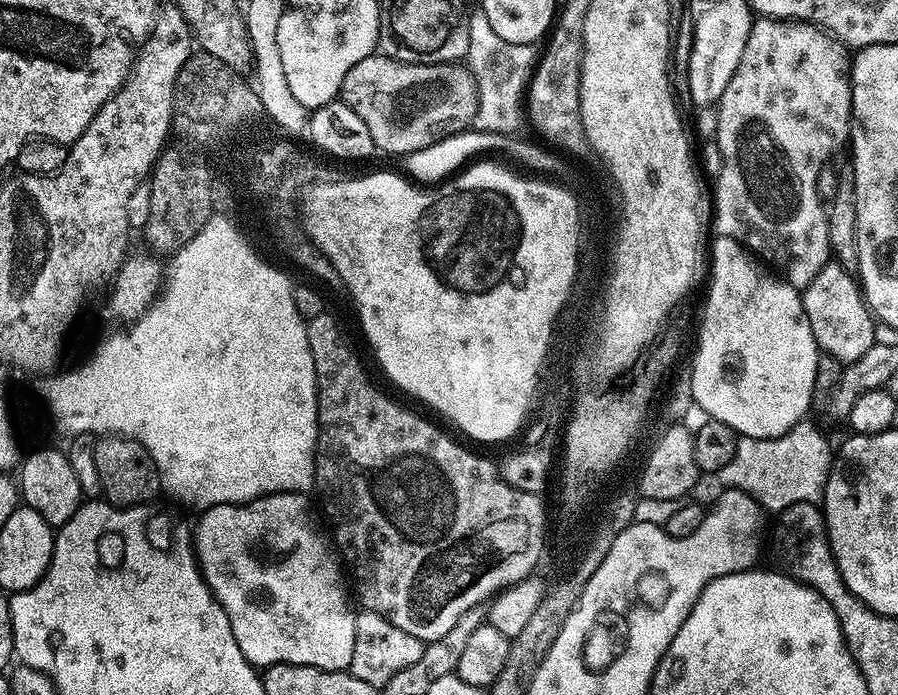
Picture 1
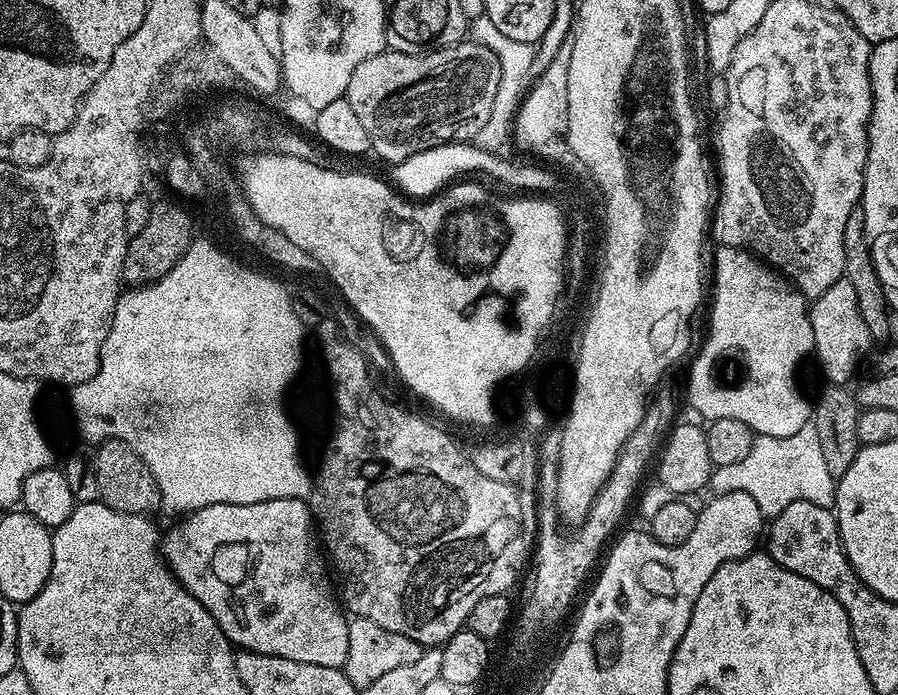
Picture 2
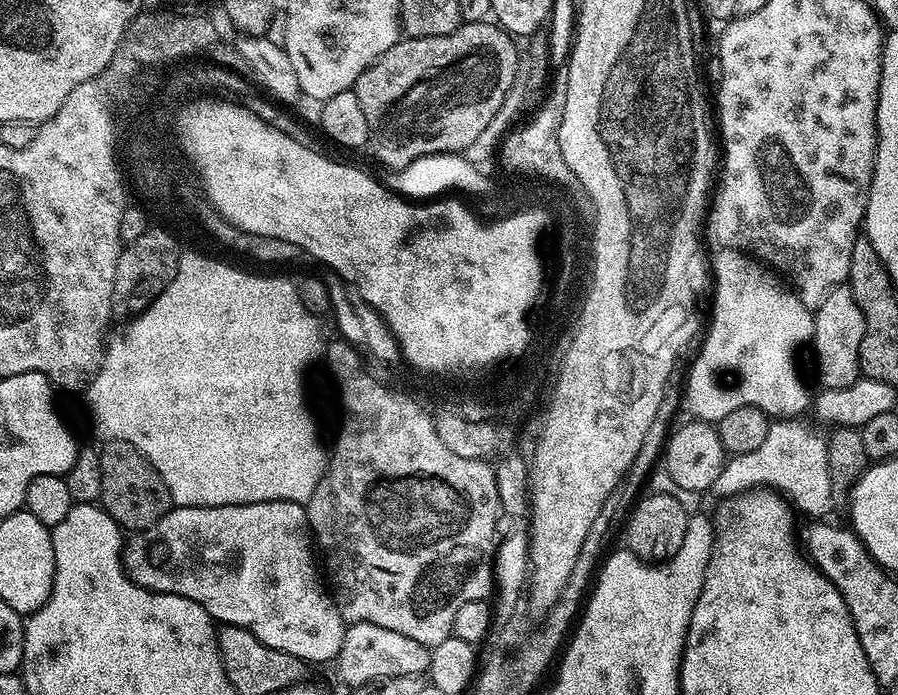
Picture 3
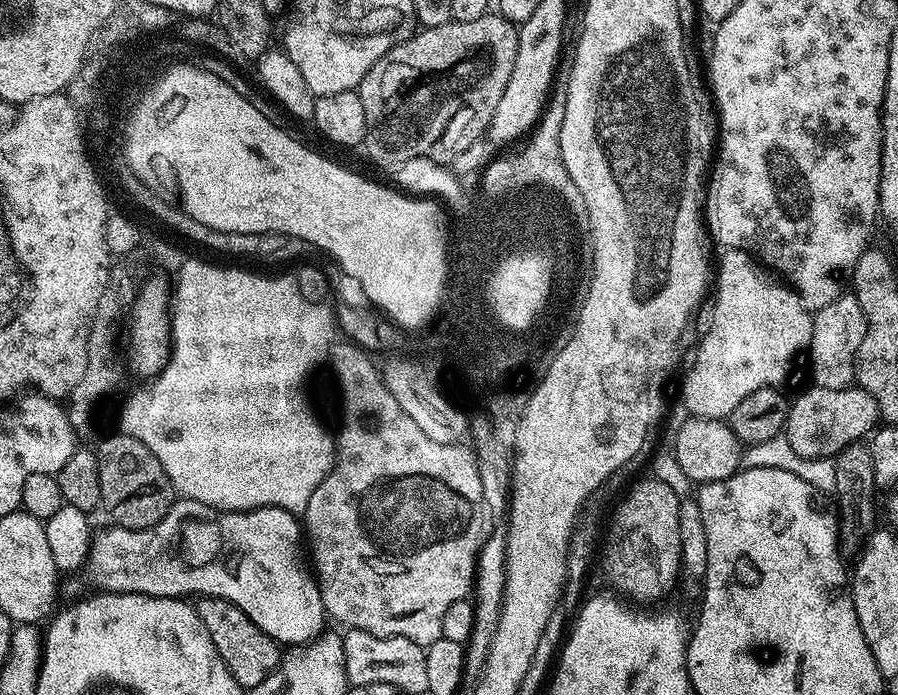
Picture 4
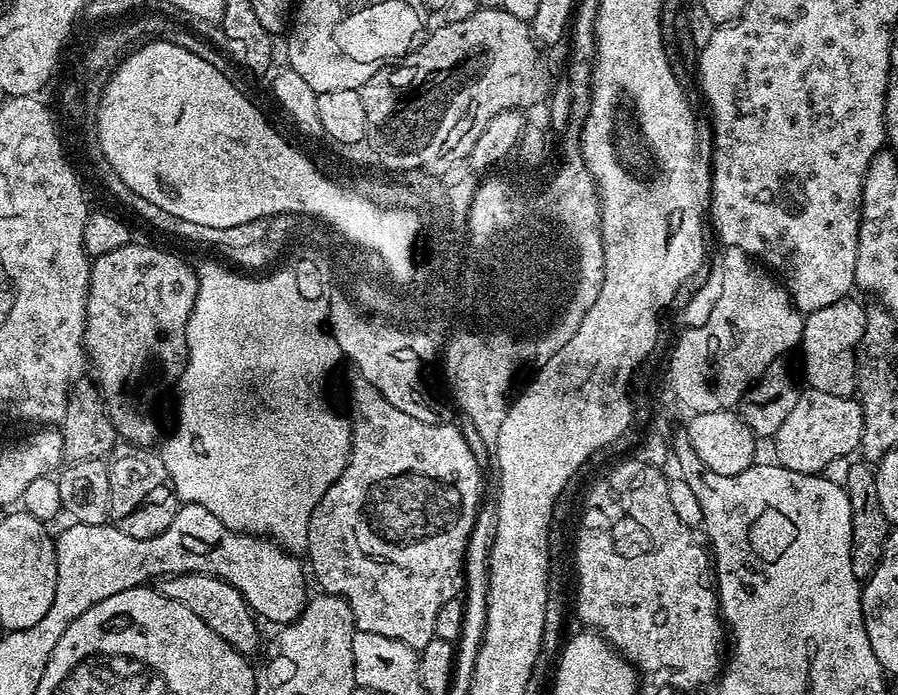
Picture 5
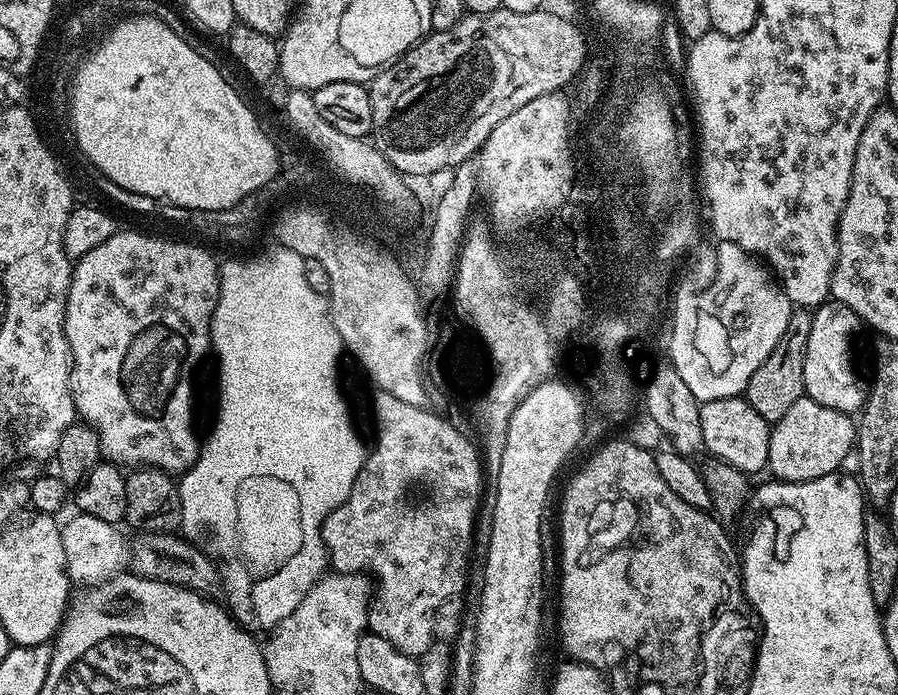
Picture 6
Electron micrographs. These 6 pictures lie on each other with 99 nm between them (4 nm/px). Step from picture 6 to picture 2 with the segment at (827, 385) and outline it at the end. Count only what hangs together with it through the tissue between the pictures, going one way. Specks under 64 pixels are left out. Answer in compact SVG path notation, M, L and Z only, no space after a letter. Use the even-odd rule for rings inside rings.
M841 278L826 290L818 299L811 301L808 309L810 326L814 330L814 357L820 363L829 385L844 386L856 372L860 359L868 352L868 344L873 343L870 330L866 330L866 322L862 322L862 314L858 310L858 298L854 295L854 286L850 286L847 278Z

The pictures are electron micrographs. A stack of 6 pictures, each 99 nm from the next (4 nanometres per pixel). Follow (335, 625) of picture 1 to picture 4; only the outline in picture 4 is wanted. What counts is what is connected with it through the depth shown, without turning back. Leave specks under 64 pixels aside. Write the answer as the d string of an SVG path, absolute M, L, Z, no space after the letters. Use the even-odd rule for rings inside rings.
M177 499L173 503L172 509L163 516L154 526L143 528L142 530L130 530L129 528L118 528L108 526L105 532L100 532L91 537L88 550L88 559L86 569L88 576L97 584L100 592L133 592L143 596L175 596L177 598L207 598L210 600L225 600L242 610L258 630L262 630L272 640L281 646L301 646L309 644L316 640L318 636L325 631L326 613L320 585L316 582L313 569L309 561L300 553L300 544L302 548L302 524L293 513L282 510L281 508L255 508L249 512L220 512L216 508L206 506L197 500Z

